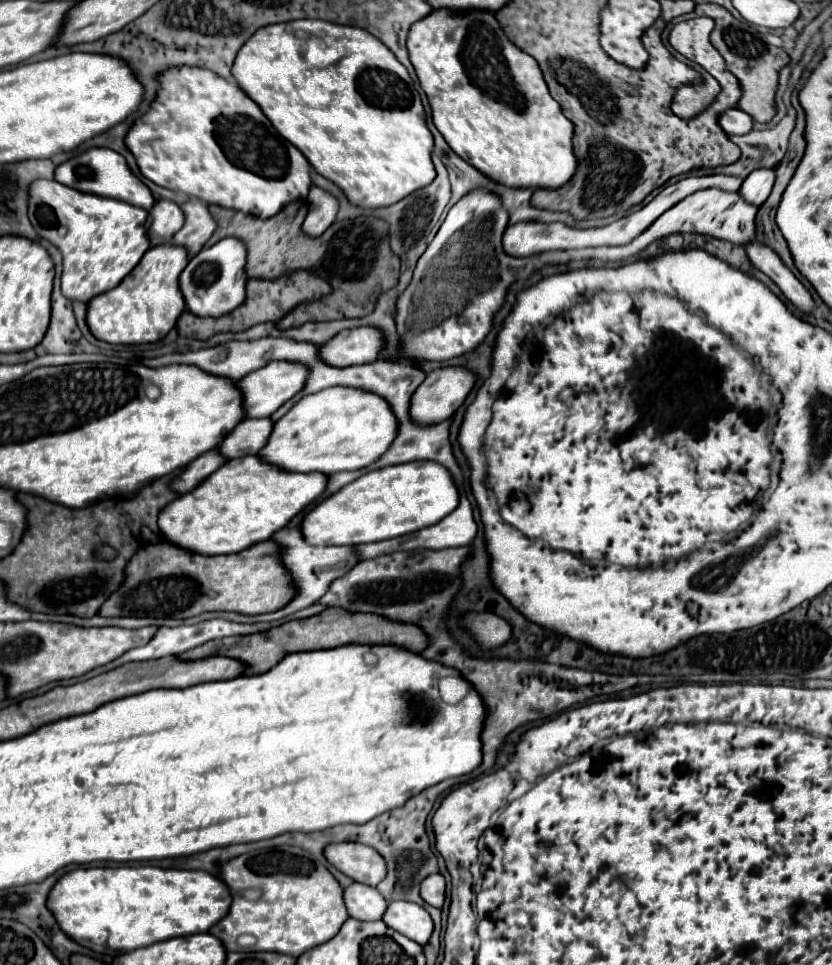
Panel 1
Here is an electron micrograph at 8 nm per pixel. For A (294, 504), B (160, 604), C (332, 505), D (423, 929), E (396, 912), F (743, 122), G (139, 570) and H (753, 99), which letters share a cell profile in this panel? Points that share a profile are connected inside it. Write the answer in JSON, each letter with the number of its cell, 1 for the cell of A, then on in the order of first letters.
{"A":1,"B":2,"C":3,"D":4,"E":4,"F":5,"G":2,"H":6}

